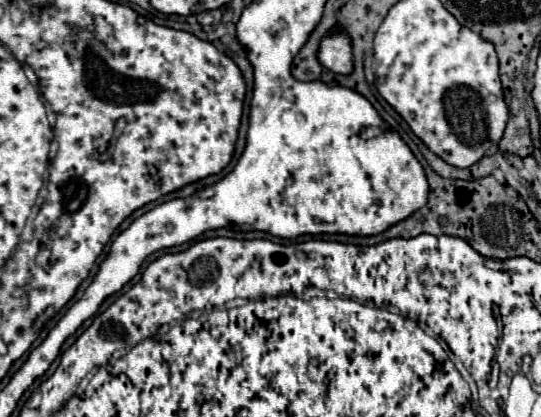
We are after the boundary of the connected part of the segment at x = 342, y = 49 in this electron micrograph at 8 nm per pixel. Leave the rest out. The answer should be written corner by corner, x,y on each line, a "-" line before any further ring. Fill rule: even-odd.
331,35
331,39
323,39
319,47
319,61
335,73
351,71
353,59
351,59
351,43
347,43
347,35

